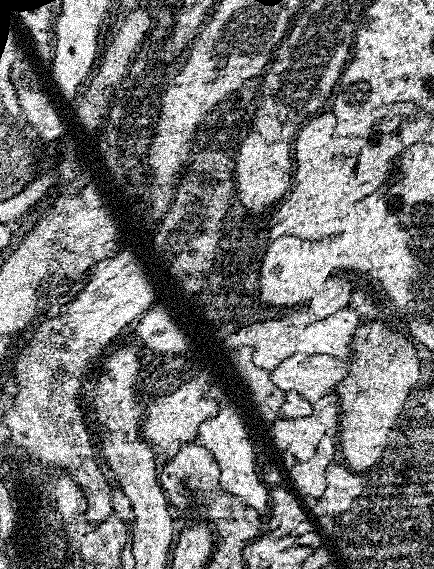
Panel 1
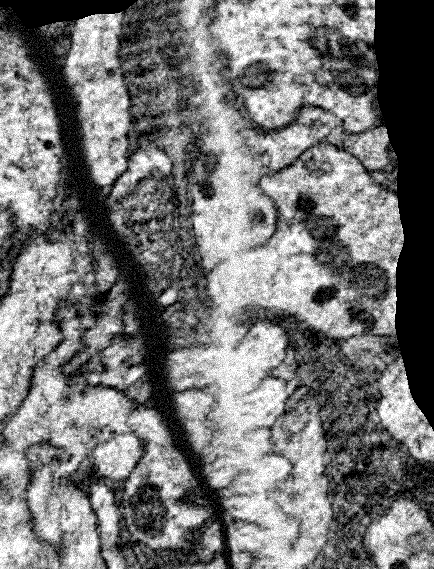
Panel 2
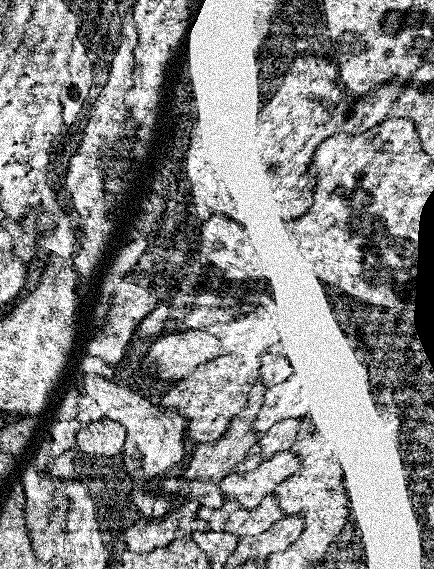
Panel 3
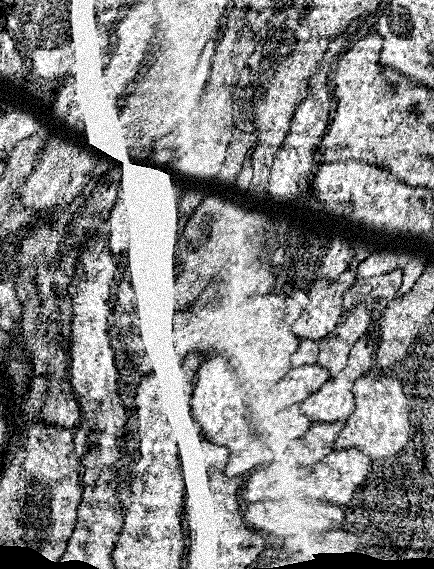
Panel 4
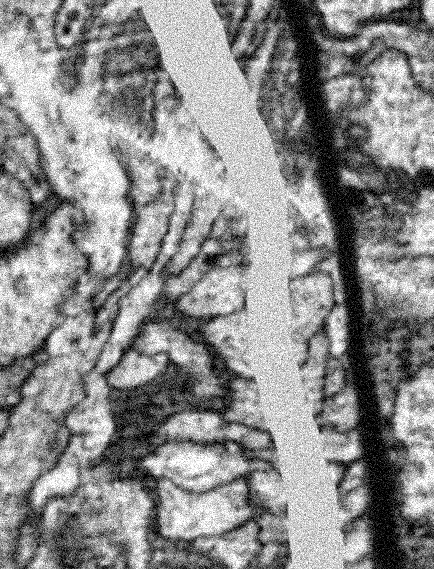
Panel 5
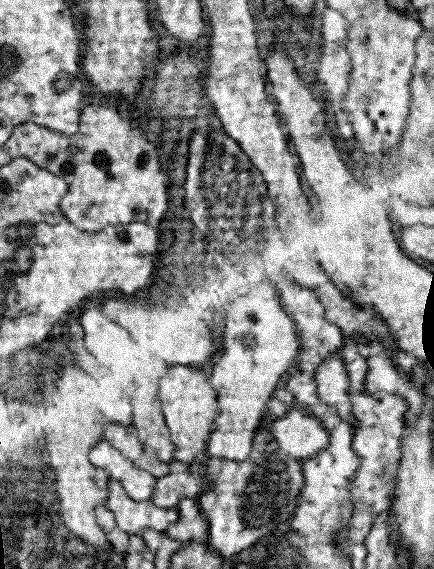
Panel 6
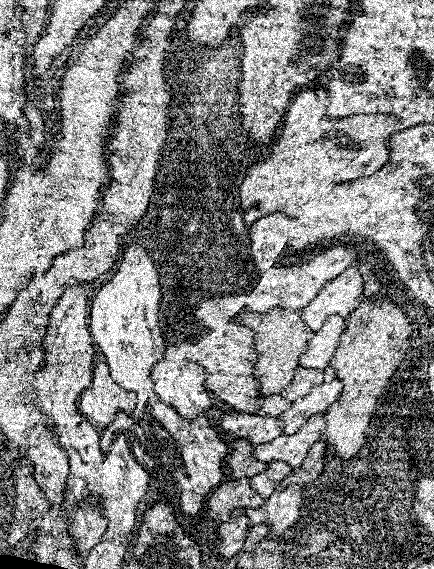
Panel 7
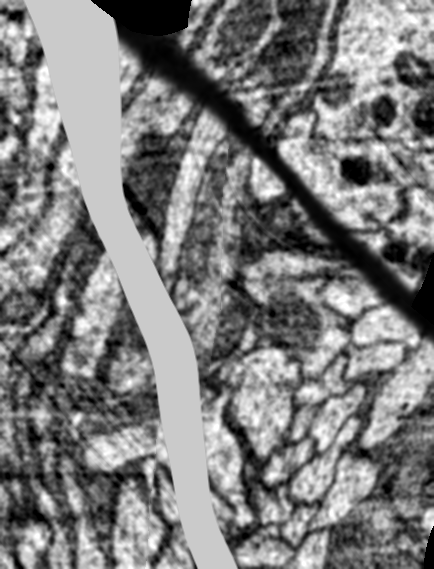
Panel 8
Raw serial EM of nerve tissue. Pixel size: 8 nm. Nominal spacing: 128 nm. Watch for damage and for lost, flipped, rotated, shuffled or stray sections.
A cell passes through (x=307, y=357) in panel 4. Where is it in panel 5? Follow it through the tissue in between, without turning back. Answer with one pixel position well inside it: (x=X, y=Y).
(x=335, y=378)

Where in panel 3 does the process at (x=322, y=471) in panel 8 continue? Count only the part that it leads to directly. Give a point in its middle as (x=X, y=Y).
(x=231, y=518)

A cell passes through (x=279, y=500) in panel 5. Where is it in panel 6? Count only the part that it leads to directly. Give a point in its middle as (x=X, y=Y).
(x=163, y=548)

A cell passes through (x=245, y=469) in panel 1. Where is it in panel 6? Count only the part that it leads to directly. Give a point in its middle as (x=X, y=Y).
(x=259, y=343)

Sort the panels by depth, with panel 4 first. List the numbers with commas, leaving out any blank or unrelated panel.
4, 8, 1, 7, 6, 2, 3, 5

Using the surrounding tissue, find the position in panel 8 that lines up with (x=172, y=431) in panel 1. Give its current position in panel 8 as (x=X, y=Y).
(x=105, y=465)

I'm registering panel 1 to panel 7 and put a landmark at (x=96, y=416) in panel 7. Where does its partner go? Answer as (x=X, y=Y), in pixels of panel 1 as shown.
(x=154, y=442)

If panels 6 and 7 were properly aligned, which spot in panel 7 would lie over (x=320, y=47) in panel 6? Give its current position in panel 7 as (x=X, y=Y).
(x=58, y=35)

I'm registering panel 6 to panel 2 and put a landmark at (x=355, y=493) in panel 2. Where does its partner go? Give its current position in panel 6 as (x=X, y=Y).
(x=33, y=493)

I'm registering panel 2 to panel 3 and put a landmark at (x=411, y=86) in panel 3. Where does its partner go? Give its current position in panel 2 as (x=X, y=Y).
(x=328, y=109)

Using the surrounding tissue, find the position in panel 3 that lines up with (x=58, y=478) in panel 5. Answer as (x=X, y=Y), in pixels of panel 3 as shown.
(x=44, y=532)

